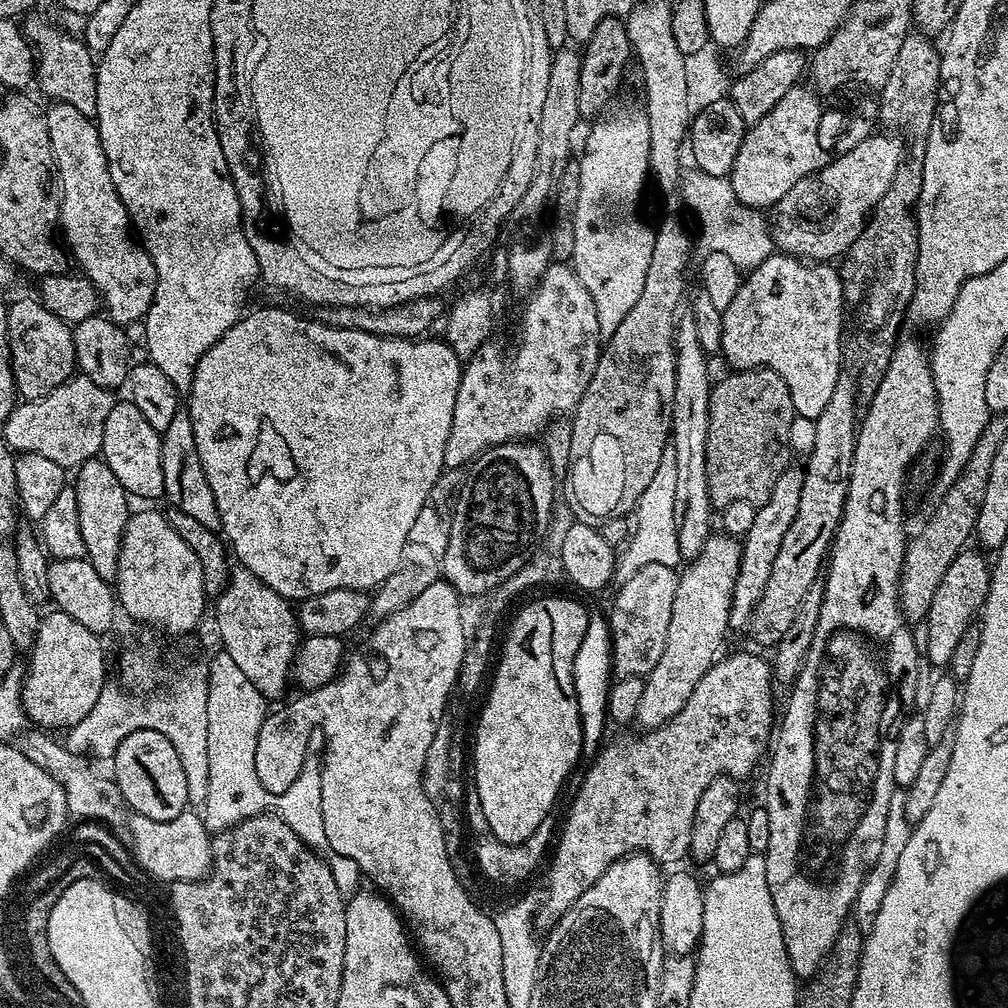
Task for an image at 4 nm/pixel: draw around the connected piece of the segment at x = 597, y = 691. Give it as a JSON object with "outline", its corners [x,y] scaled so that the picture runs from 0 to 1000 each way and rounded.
{"outline":[[[589,605],[584,608],[581,628],[577,631],[577,638],[569,651],[569,683],[577,720],[578,751],[590,751],[600,733],[598,730],[601,720],[603,721],[603,690],[608,669],[607,631],[604,629],[602,612]]]}

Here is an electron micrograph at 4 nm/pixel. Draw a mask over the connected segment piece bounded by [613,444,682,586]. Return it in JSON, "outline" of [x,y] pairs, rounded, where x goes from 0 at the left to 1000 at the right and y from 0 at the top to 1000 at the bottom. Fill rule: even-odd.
{"outline":[[[664,440],[657,448],[657,458],[649,468],[647,477],[638,486],[628,509],[629,521],[622,540],[612,553],[608,567],[610,580],[620,579],[633,566],[646,559],[672,563],[676,559],[671,521],[669,519],[670,479],[673,478],[671,447]],[[630,516],[631,520],[630,520]],[[619,548],[619,551],[618,551]]]}

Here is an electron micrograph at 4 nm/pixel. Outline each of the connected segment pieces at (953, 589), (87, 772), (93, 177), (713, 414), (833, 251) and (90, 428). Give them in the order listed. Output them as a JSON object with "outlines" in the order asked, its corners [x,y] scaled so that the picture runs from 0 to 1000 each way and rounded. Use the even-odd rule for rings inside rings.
{"outlines":[[[[957,543],[938,562],[938,569],[935,569],[935,577],[931,577],[931,585],[927,585],[927,594],[923,596],[923,605],[916,612],[917,635],[915,631],[915,647],[925,659],[940,659],[944,650],[952,643],[960,622],[973,610],[976,595],[980,591],[980,582],[984,576],[982,556],[975,547],[967,543]]],[[[31,724],[21,726],[14,734],[14,741],[22,748],[26,748],[26,752],[30,752],[30,756],[34,756],[34,760],[46,764],[46,768],[50,768],[50,772],[54,772],[60,777],[65,788],[68,811],[78,812],[83,815],[102,815],[107,819],[122,818],[125,813],[125,799],[114,773],[108,772],[106,769],[104,769],[105,771],[98,770],[93,763],[86,762],[79,755],[82,753],[64,741],[60,734],[48,734],[47,725],[32,725],[36,726],[31,726]]],[[[63,101],[49,102],[44,116],[46,117],[46,129],[50,129],[50,145],[56,162],[54,179],[58,184],[60,196],[58,226],[62,231],[63,241],[74,265],[76,262],[79,265],[76,267],[95,285],[95,290],[101,299],[102,309],[107,316],[120,323],[128,323],[127,321],[133,320],[134,317],[135,320],[142,318],[144,312],[149,308],[155,287],[153,260],[147,254],[147,249],[133,237],[127,209],[125,204],[121,204],[121,196],[117,196],[117,188],[113,188],[113,181],[109,177],[105,149],[101,149],[101,137],[98,129],[95,128],[94,118],[77,113],[73,105]]],[[[762,364],[757,365],[745,365],[743,367],[727,368],[724,372],[718,374],[715,378],[714,376],[707,382],[705,393],[704,393],[704,403],[702,404],[702,425],[701,425],[701,437],[700,437],[700,476],[701,485],[704,487],[704,494],[706,501],[709,505],[717,506],[720,501],[725,500],[725,498],[744,498],[745,501],[754,503],[760,497],[763,496],[764,486],[767,485],[768,478],[771,476],[774,468],[777,467],[778,463],[783,461],[784,456],[782,456],[783,443],[783,425],[785,419],[789,415],[789,407],[787,403],[787,395],[785,395],[784,387],[780,383],[776,373],[772,372],[770,368],[766,368]]],[[[867,133],[859,137],[859,141],[851,141],[847,149],[822,158],[817,166],[796,177],[796,181],[784,185],[784,188],[780,188],[780,192],[772,196],[772,200],[764,207],[764,225],[767,243],[775,251],[788,254],[795,259],[825,260],[828,259],[828,254],[836,255],[852,238],[865,211],[869,209],[875,192],[883,188],[883,181],[887,181],[887,173],[899,154],[898,140],[892,134],[881,134],[885,135]]],[[[72,372],[58,387],[40,397],[24,397],[2,418],[2,436],[13,449],[33,448],[58,458],[64,466],[74,466],[100,451],[101,427],[113,400],[108,386],[89,379],[89,375]]]]}

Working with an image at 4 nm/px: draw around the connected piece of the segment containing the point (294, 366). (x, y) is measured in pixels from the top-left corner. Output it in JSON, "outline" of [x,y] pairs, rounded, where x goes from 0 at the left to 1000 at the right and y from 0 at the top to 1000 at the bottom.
{"outline":[[[258,306],[248,310],[239,313],[235,321],[200,351],[192,367],[190,385],[185,391],[185,407],[192,423],[192,442],[196,442],[196,454],[200,454],[204,478],[208,478],[208,486],[212,486],[212,498],[216,498],[221,535],[241,563],[247,563],[268,585],[287,597],[323,589],[323,585],[372,585],[391,569],[395,554],[399,554],[399,542],[405,537],[407,522],[411,522],[415,506],[419,506],[427,486],[441,467],[442,435],[446,435],[446,423],[450,419],[450,395],[456,382],[458,357],[437,335],[400,337],[367,331],[363,327],[339,327],[318,320],[315,315],[301,317],[282,306]]]}

